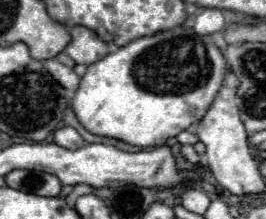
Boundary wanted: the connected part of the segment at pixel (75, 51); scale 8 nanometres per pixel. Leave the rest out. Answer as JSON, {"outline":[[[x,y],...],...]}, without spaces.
{"outline":[[[74,26],[70,30],[70,44],[64,48],[64,52],[76,62],[76,64],[84,64],[90,66],[94,62],[98,62],[100,58],[104,58],[110,50],[108,44],[102,42],[98,38],[98,34],[94,30],[88,30],[86,26]]]}

